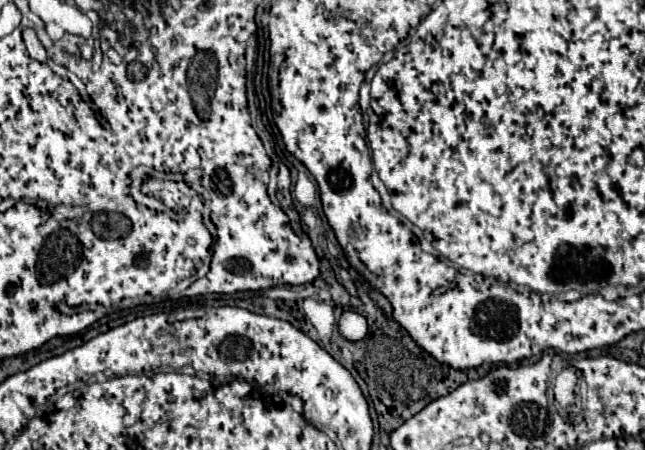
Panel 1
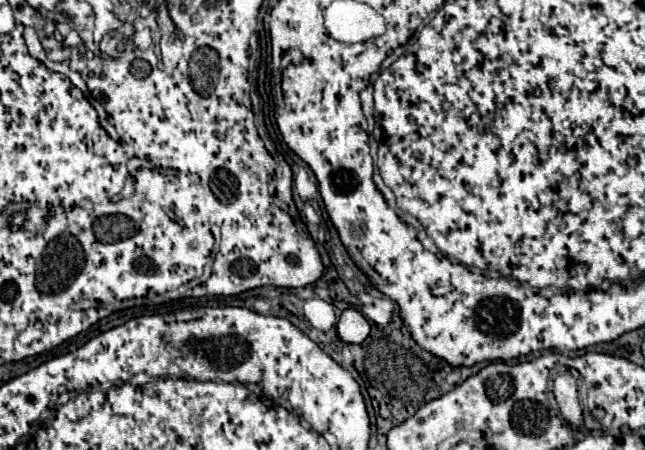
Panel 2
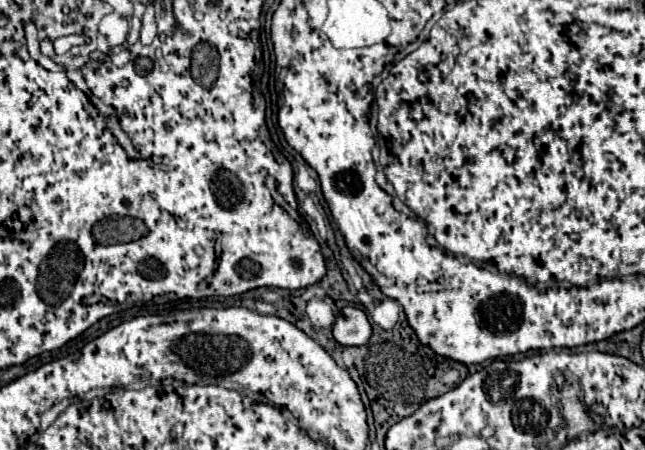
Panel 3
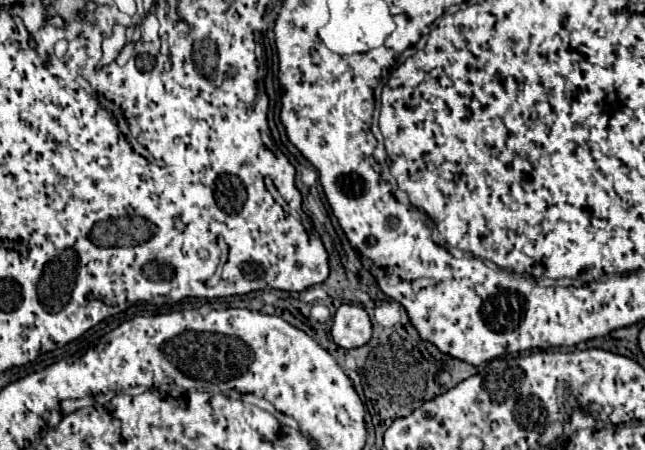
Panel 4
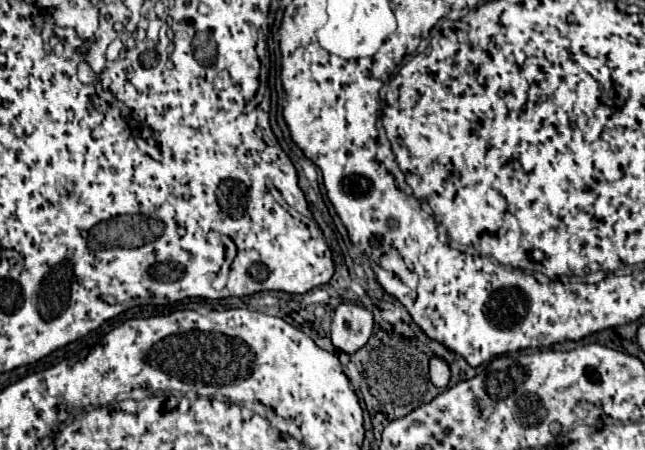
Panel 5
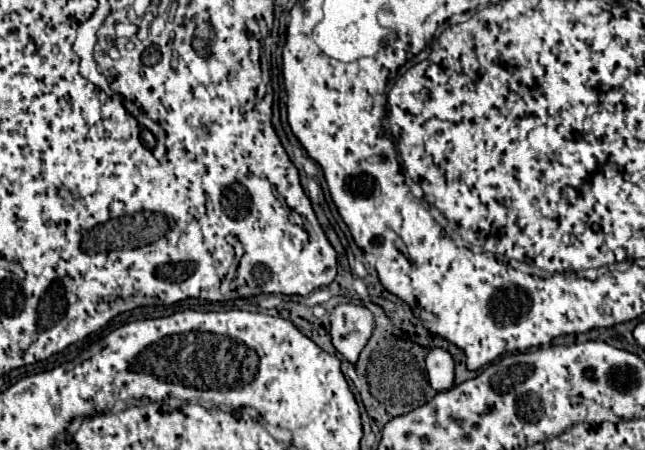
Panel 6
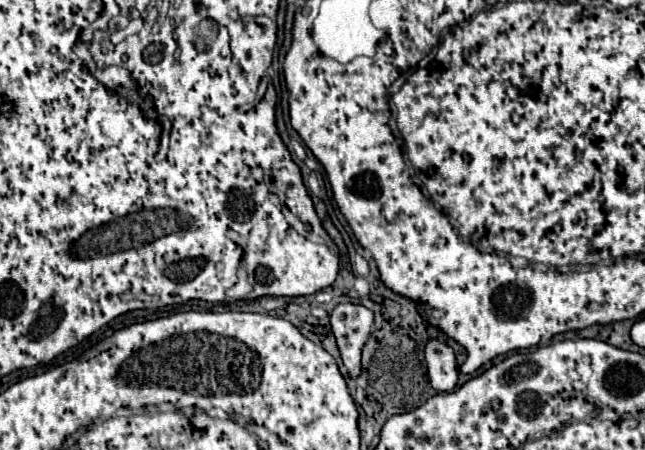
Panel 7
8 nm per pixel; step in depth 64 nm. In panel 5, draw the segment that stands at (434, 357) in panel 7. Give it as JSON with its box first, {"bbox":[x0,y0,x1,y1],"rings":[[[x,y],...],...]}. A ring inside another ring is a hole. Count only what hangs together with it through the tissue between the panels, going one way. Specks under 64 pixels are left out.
{"bbox":[430,360,450,388],"rings":[[[432,360],[430,362],[430,378],[432,384],[438,388],[446,388],[450,382],[450,368],[444,360]]]}

